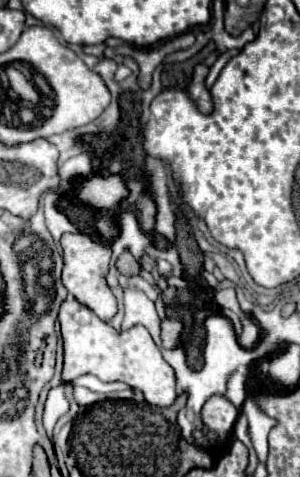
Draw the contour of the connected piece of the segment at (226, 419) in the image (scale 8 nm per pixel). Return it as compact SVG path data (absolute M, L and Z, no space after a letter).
M213 394L201 410L203 428L197 428L197 432L193 432L193 444L205 450L217 448L219 444L231 438L237 416L239 410L233 404L229 404L229 400L225 400L223 394Z

